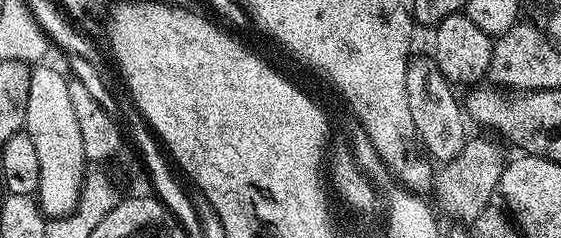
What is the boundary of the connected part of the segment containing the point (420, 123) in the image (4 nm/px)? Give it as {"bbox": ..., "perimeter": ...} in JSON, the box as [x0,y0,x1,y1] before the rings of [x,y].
{"bbox":[406,58,467,165],"perimeter":[[[416,58],[409,60],[406,73],[407,104],[410,105],[415,134],[429,152],[426,153],[435,162],[445,165],[462,153],[467,143],[466,117],[459,98],[456,99],[453,93],[453,86],[438,69],[435,60]]]}

